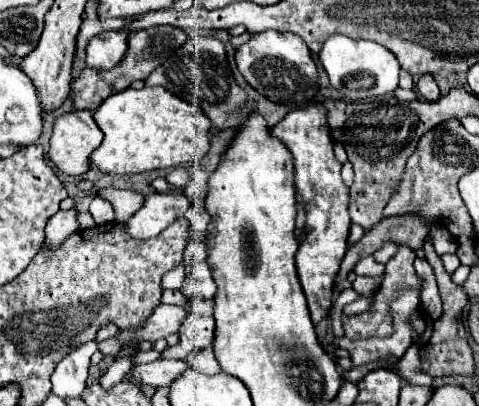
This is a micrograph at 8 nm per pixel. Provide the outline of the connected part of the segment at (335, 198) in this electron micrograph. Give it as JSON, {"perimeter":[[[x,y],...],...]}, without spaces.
{"perimeter":[[[321,102],[289,112],[271,128],[271,134],[287,144],[295,160],[295,184],[297,192],[305,200],[307,226],[311,228],[295,254],[295,266],[307,296],[311,320],[313,324],[319,324],[331,306],[333,282],[347,250],[347,234],[351,226],[347,210],[349,188],[341,180],[341,164],[333,154],[333,140],[329,140],[329,124],[325,118],[325,106]]]}

